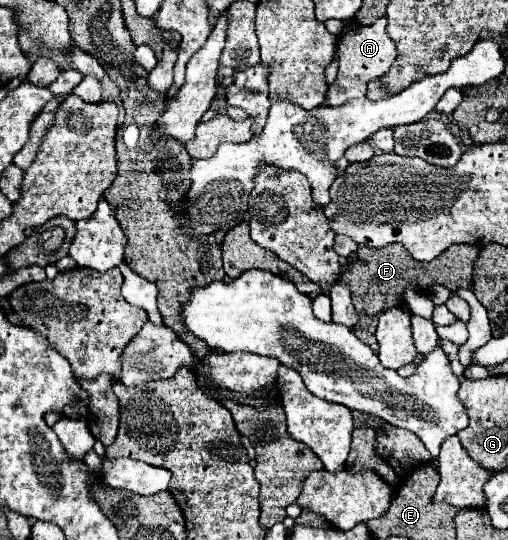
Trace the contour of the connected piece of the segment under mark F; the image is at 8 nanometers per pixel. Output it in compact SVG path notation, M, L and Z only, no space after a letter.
M456 244L444 250L440 258L434 258L432 262L414 262L410 254L400 246L384 246L378 250L372 248L360 248L354 262L340 274L340 280L350 286L352 300L358 312L358 324L352 328L352 332L366 342L374 352L378 352L378 340L374 336L376 332L376 316L392 306L404 304L404 290L416 290L420 294L426 294L434 284L442 284L450 288L452 292L460 288L472 286L472 272L474 272L474 260L476 260L476 248L468 244Z

